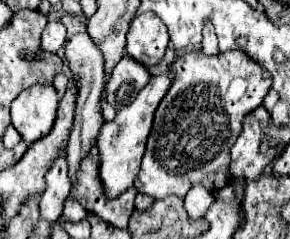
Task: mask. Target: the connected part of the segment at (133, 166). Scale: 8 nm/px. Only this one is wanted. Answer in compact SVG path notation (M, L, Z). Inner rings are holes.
M166 70L158 76L152 76L148 86L144 86L144 90L136 96L136 100L122 108L118 112L118 116L104 124L102 130L100 130L100 136L98 136L98 150L100 150L100 178L102 178L102 184L104 184L104 192L108 196L118 196L122 194L126 188L130 188L134 184L134 178L140 170L140 160L144 156L144 150L146 150L146 140L148 140L148 134L150 134L150 128L152 128L152 120L154 120L154 112L160 104L160 100L164 98L164 94L168 92L170 84L172 84L172 72Z

